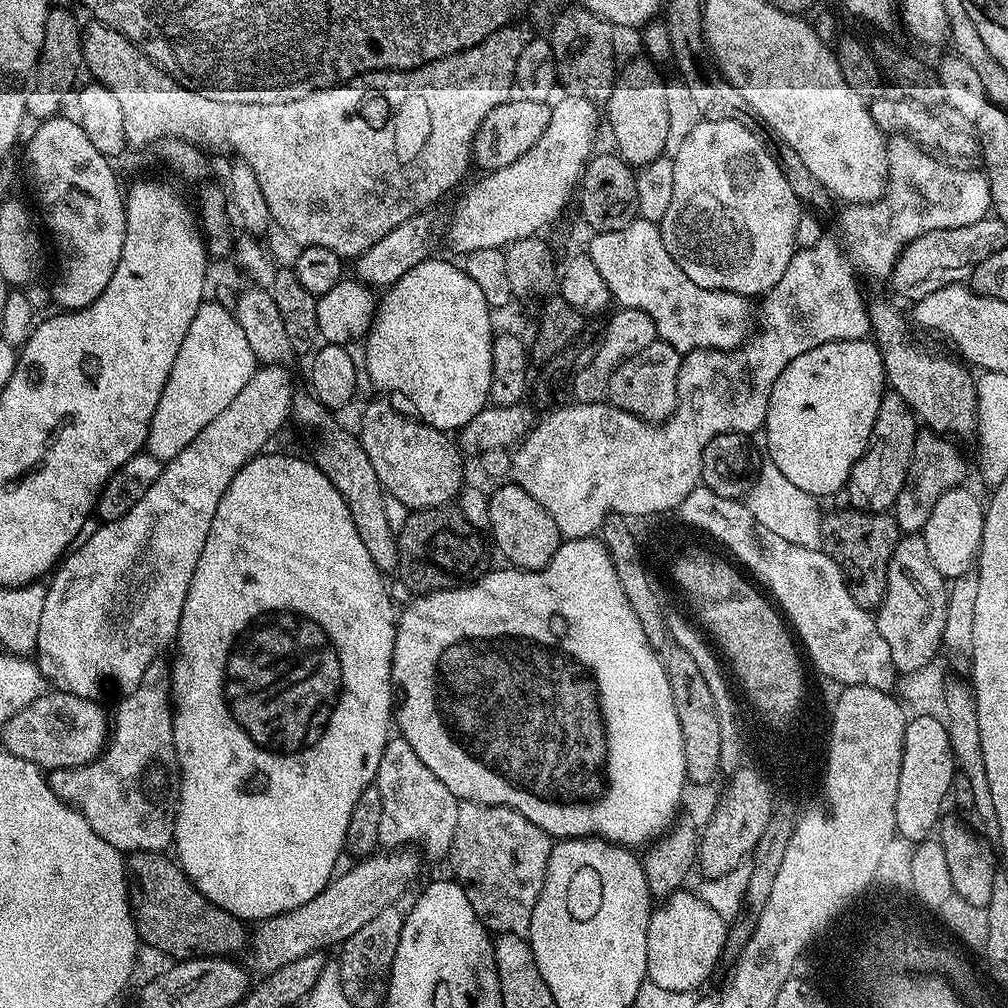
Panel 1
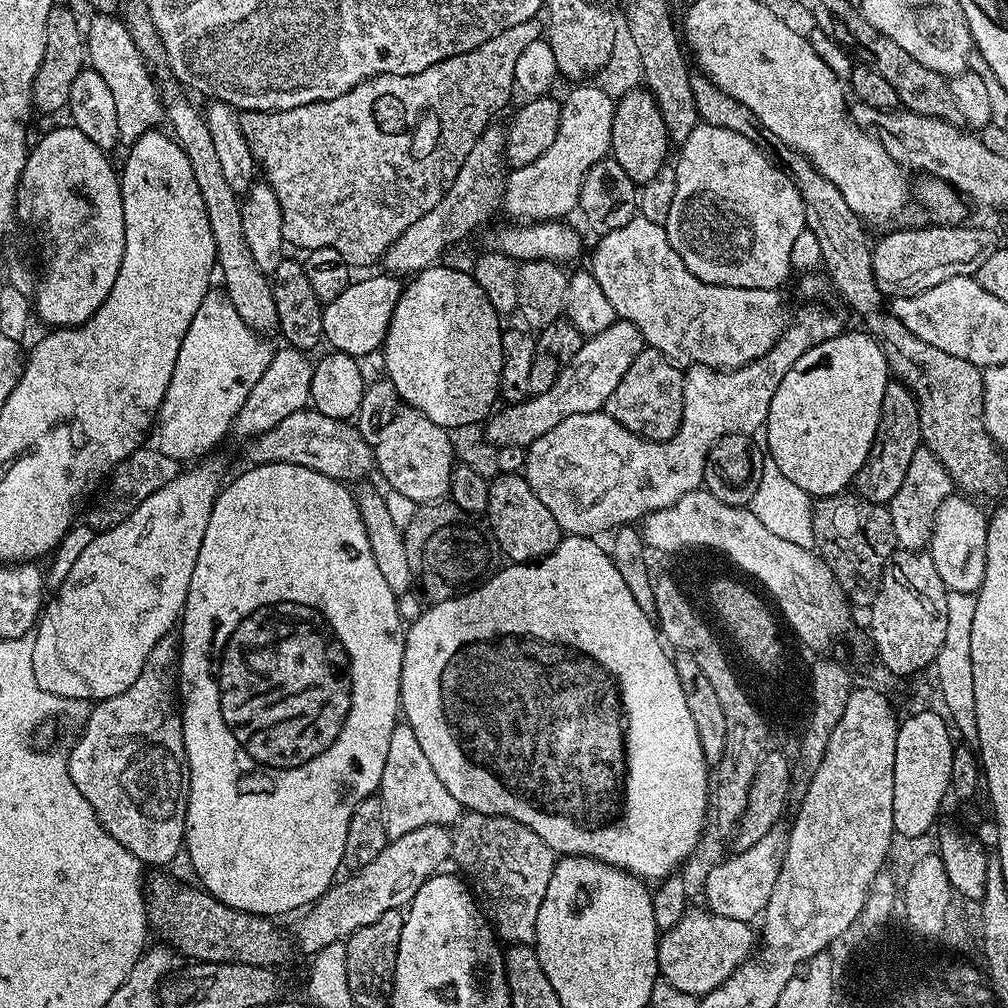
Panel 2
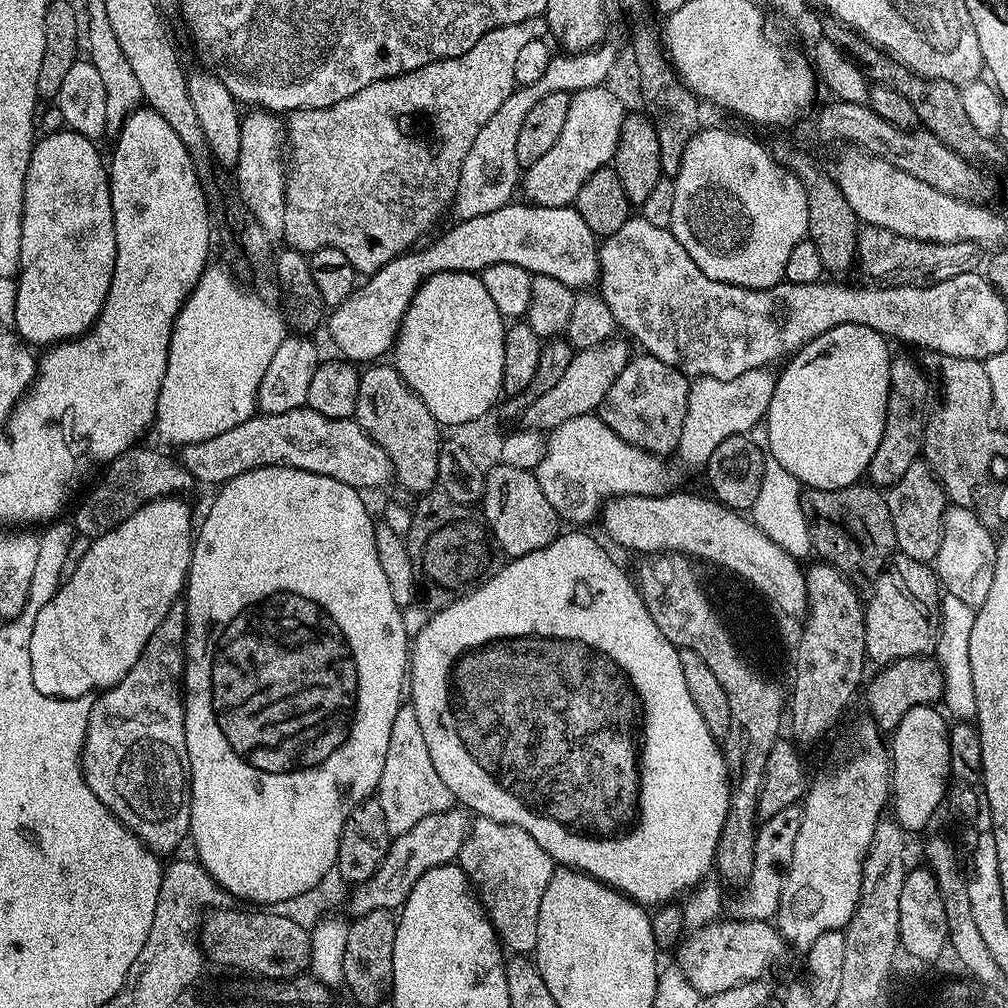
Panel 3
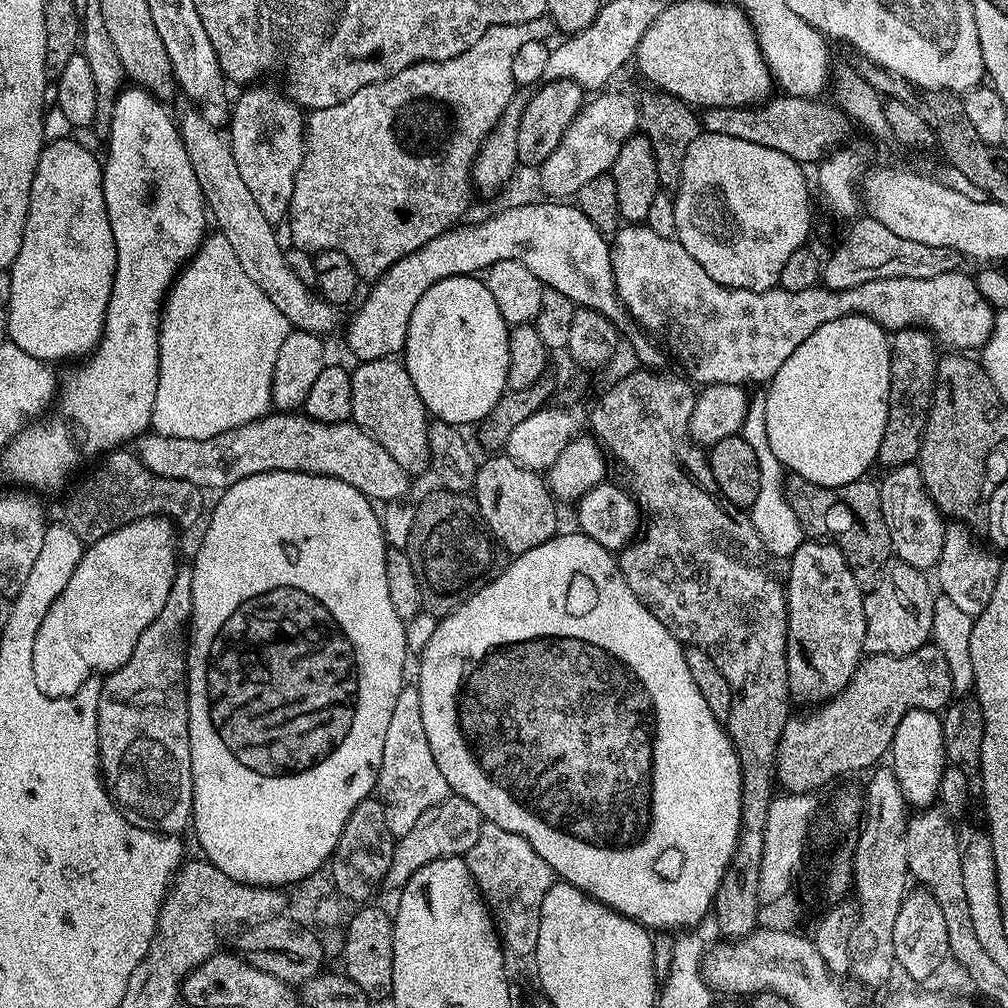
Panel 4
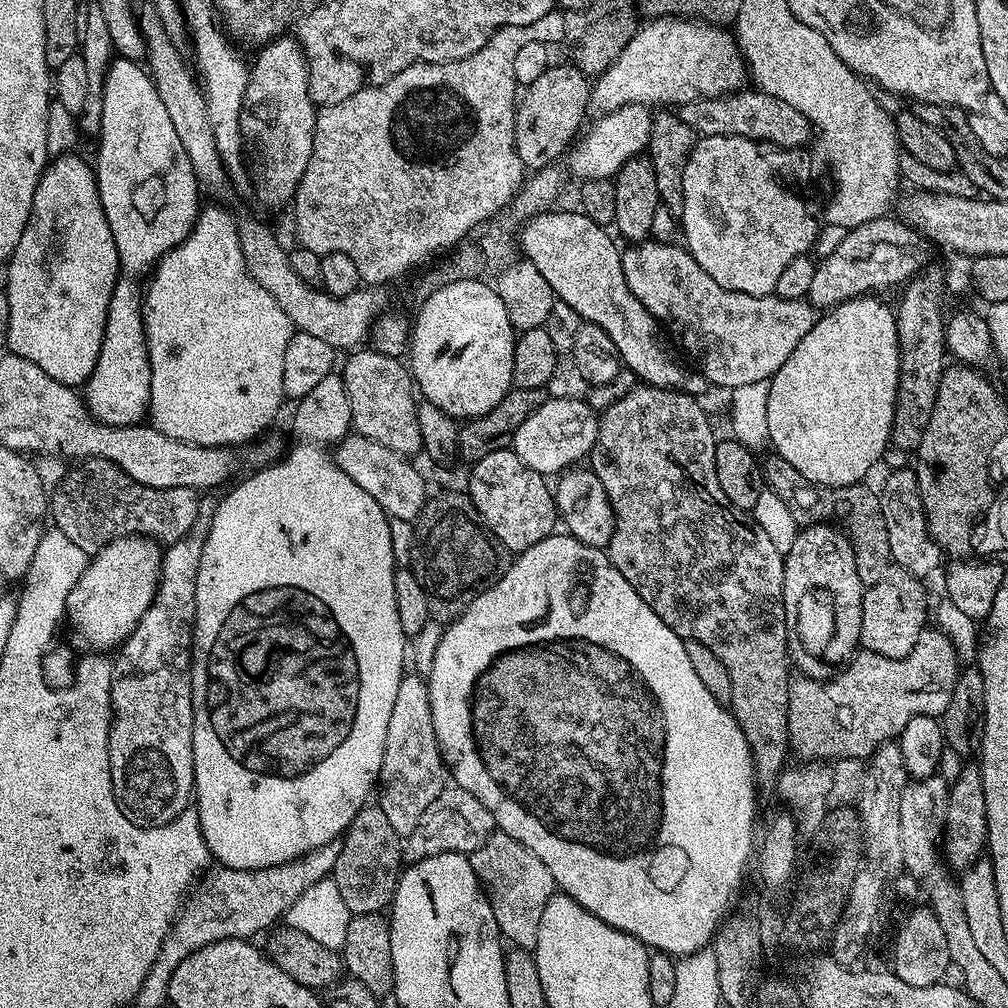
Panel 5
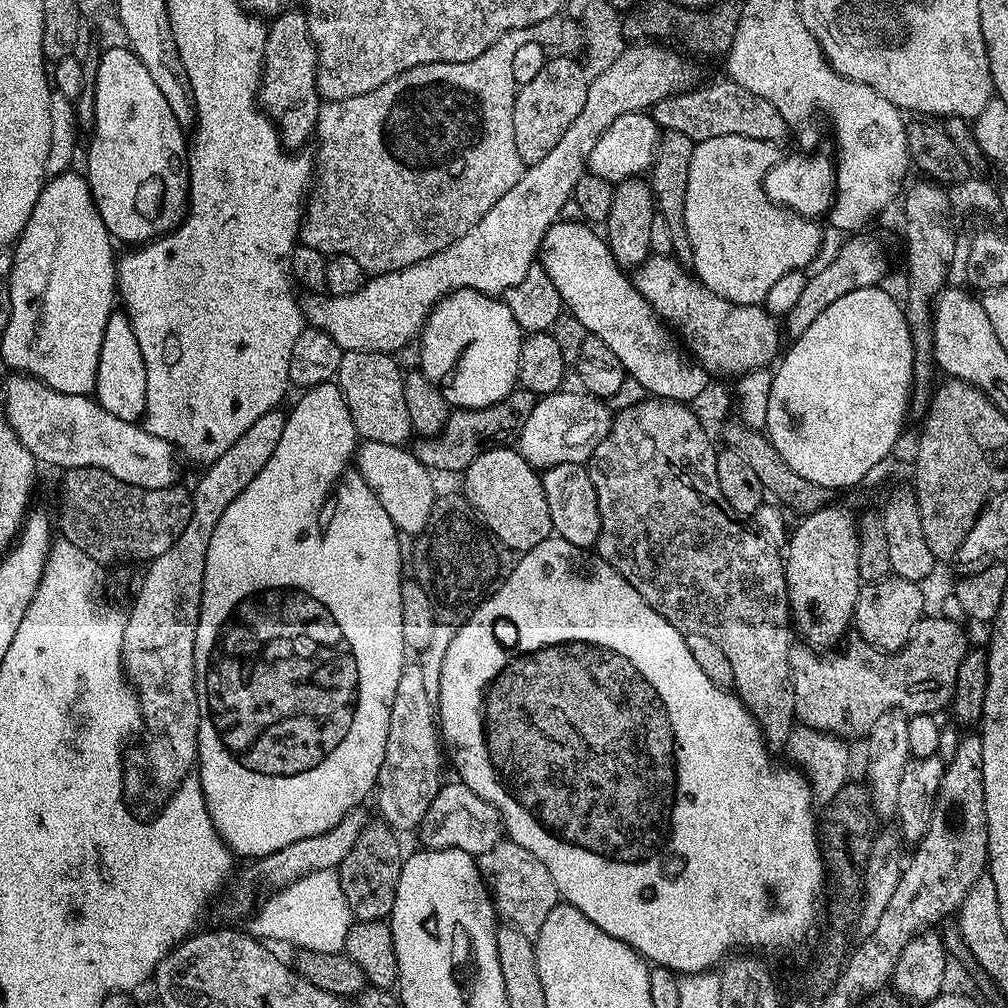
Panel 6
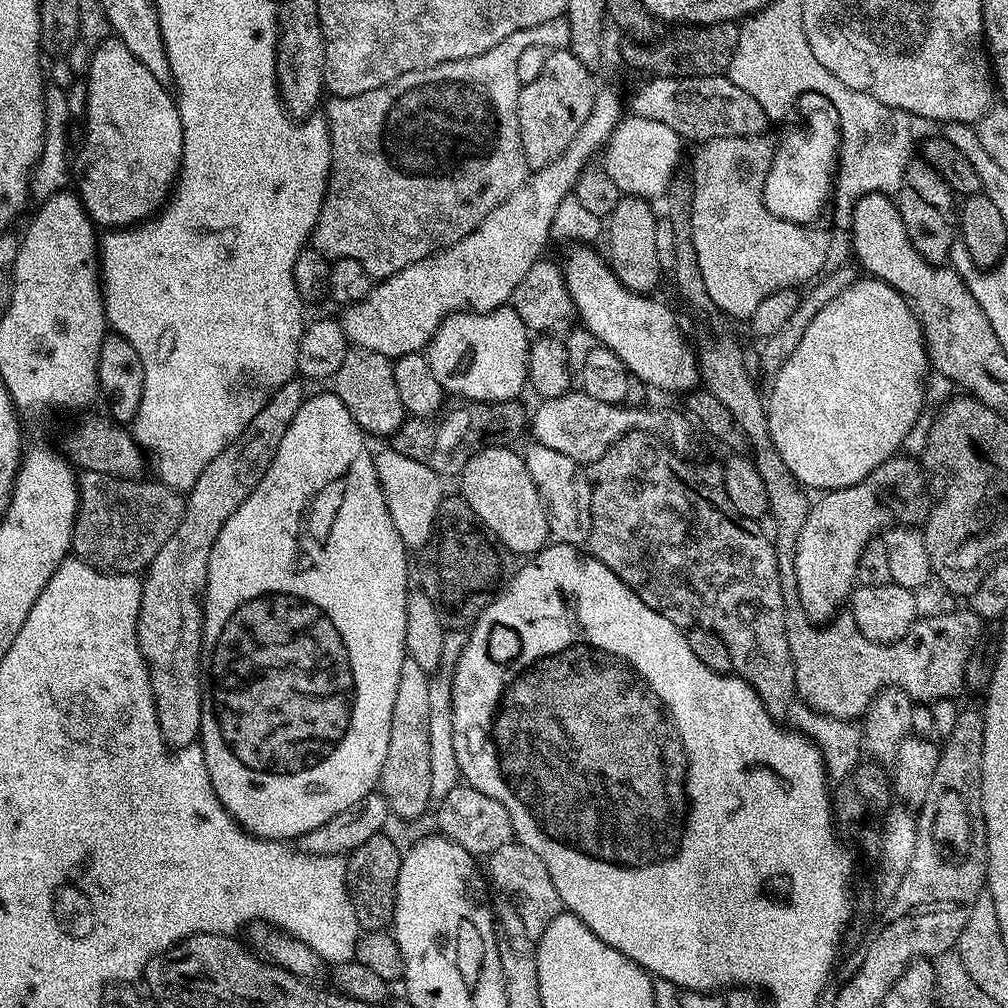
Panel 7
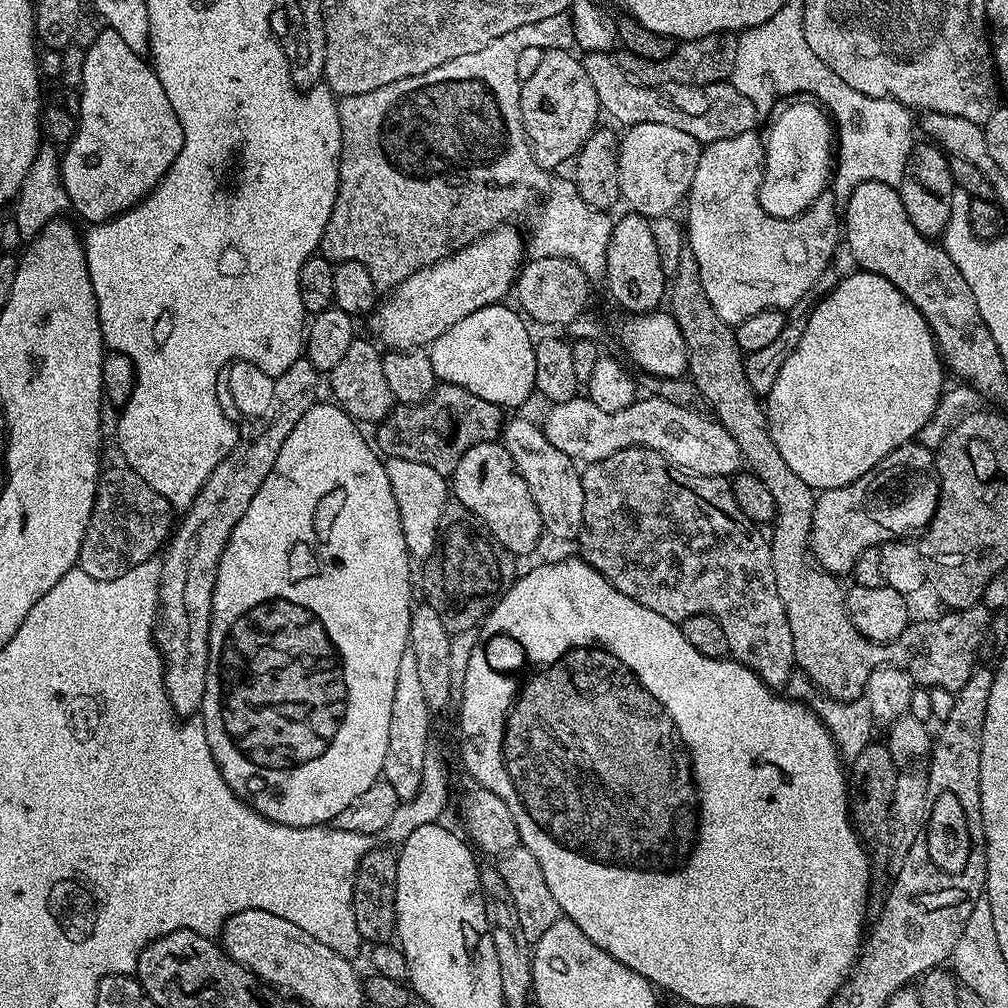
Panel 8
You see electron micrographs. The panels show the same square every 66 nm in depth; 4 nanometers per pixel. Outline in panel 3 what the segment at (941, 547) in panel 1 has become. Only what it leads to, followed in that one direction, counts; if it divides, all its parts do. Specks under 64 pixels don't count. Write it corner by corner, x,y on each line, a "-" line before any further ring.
957,504
945,507
942,518
942,546
938,546
938,554
934,561
936,579
940,581
943,591
975,609
980,608
982,602
986,602
987,596
990,595
990,585
994,583
994,562
998,540
997,537
992,537
992,532
988,528
991,527
975,512
966,510

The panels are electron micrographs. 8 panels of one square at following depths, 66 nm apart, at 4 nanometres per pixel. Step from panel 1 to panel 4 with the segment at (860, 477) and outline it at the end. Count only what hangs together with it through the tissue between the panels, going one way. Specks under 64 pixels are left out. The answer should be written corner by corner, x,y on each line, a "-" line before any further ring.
899,328
897,332
891,333
890,343
892,349
890,350
890,394
888,395
888,417
886,418
886,434
882,434
882,446
876,455
877,461
882,465
885,464
885,469
891,470
902,466
903,464
911,464
920,455
920,447
922,446
922,438
924,431
928,425
928,411
932,408
932,390
936,382
936,361
938,359
938,344
929,333
925,332
923,328

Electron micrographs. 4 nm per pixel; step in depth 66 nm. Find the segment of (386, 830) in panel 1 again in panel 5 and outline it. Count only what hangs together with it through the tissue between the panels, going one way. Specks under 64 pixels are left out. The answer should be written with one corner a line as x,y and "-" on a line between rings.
405,674
394,698
394,710
390,710
390,726
386,726
386,746
378,781
378,806
401,838
410,835
422,814
426,814
430,802
444,793
444,776
446,780
446,765
434,734
434,718
430,714
428,681
420,674

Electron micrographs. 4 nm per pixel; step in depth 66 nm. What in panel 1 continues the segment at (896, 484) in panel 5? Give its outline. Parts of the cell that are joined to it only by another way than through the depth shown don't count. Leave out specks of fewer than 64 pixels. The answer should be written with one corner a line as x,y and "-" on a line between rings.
927,430
917,431
914,454
910,458
910,470
906,474
896,505
890,509
901,533
923,533
938,498
942,498
946,490
961,487
965,483
964,460
960,457
959,450
952,444
955,443
947,436
937,436
936,433

